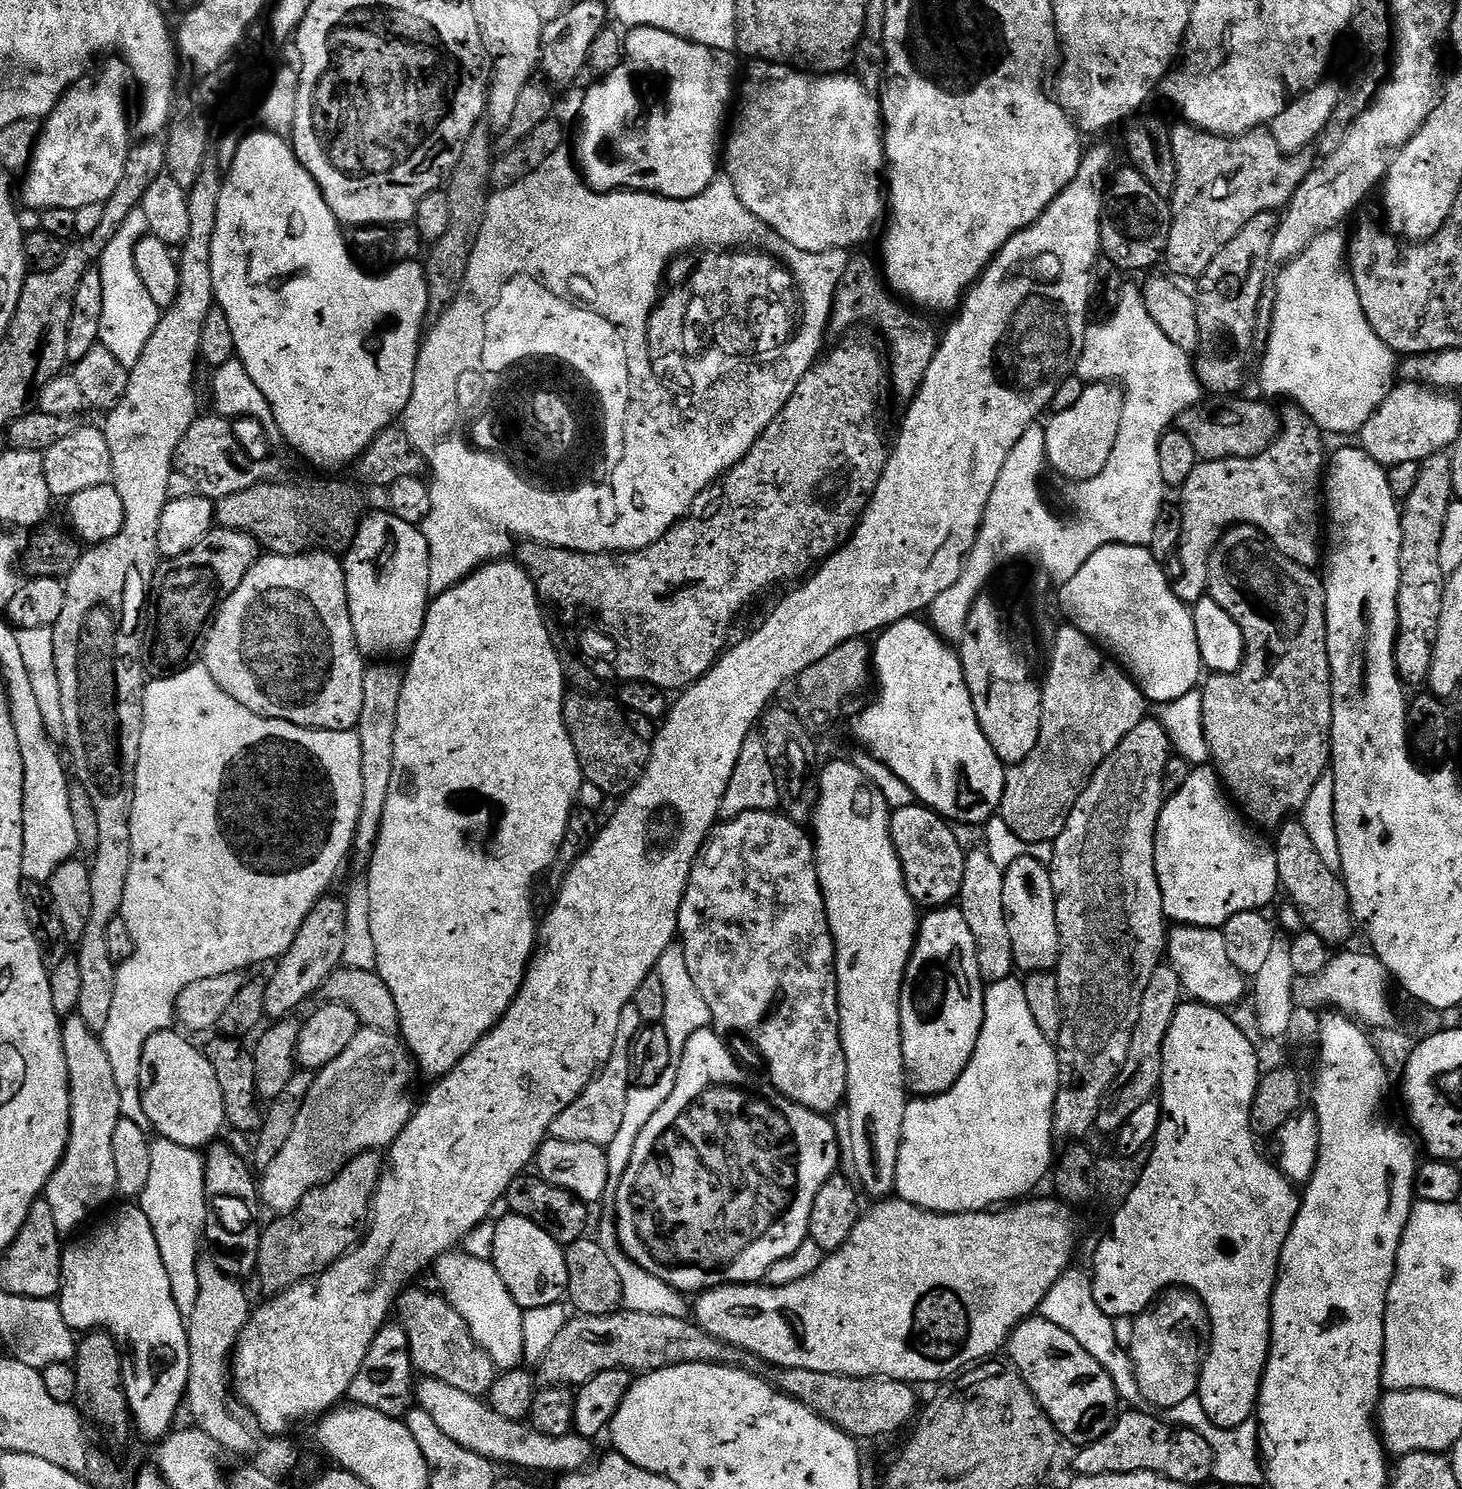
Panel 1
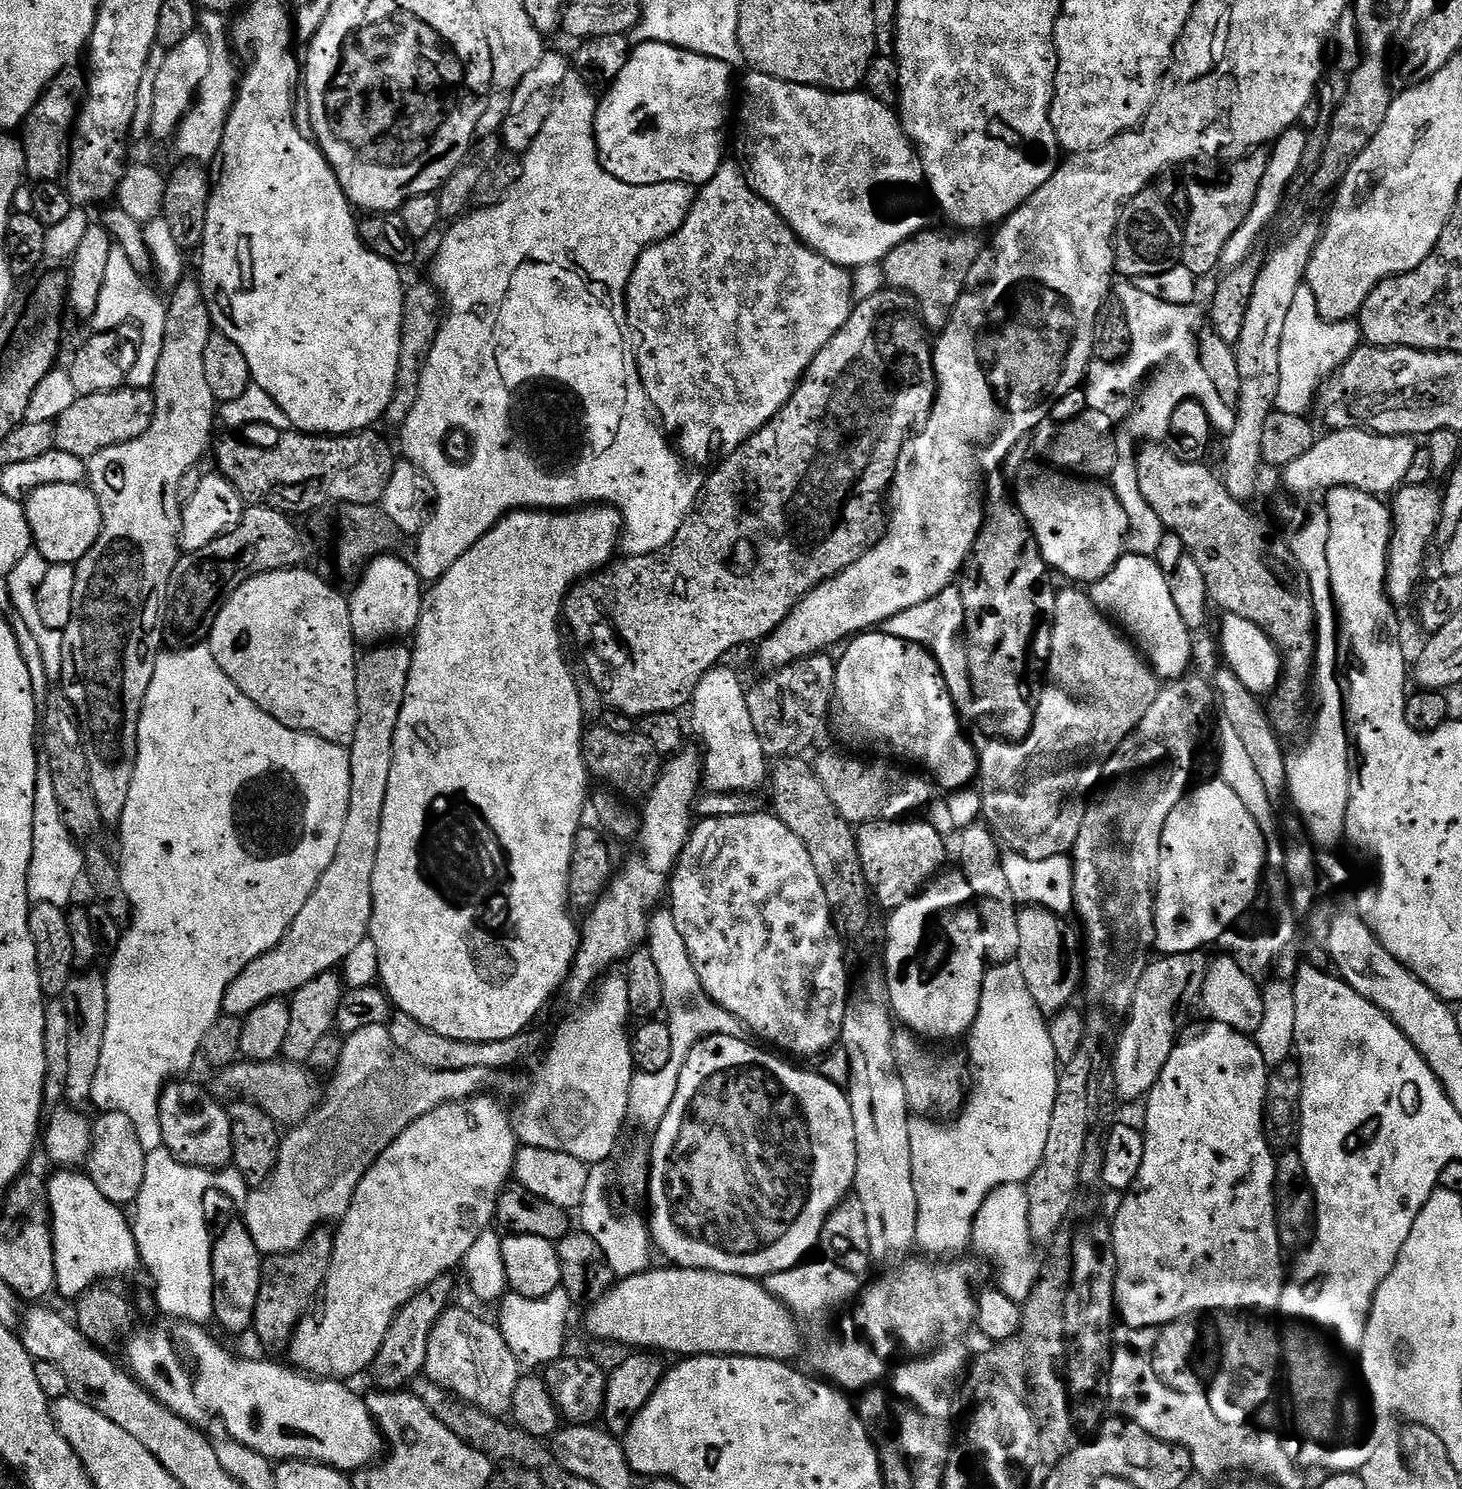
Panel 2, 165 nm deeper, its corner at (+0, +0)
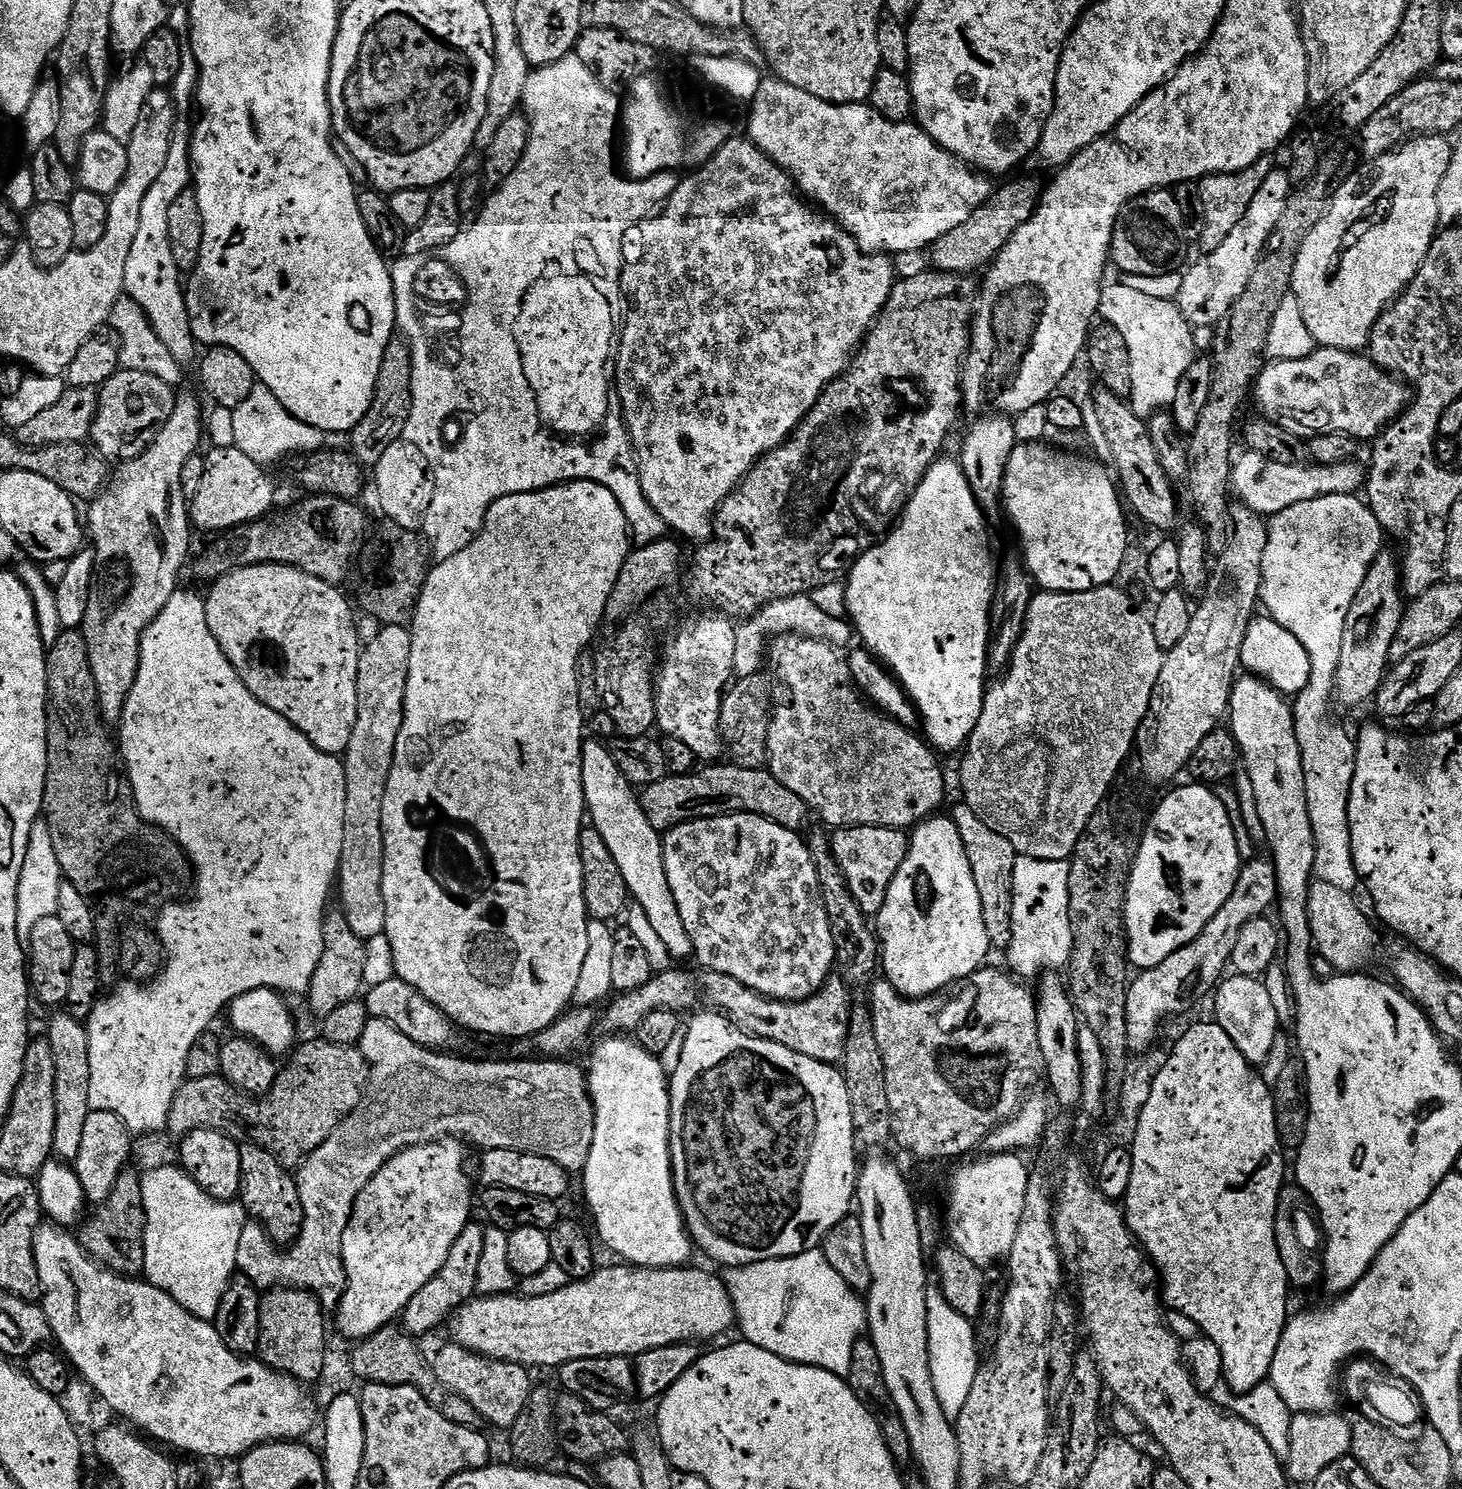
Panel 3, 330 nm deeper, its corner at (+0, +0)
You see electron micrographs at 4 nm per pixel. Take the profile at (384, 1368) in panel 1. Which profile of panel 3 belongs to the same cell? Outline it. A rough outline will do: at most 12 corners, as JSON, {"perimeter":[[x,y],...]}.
{"perimeter":[[470,1222],[442,1270],[410,1298],[402,1327],[445,1327],[477,1295],[485,1225]]}

